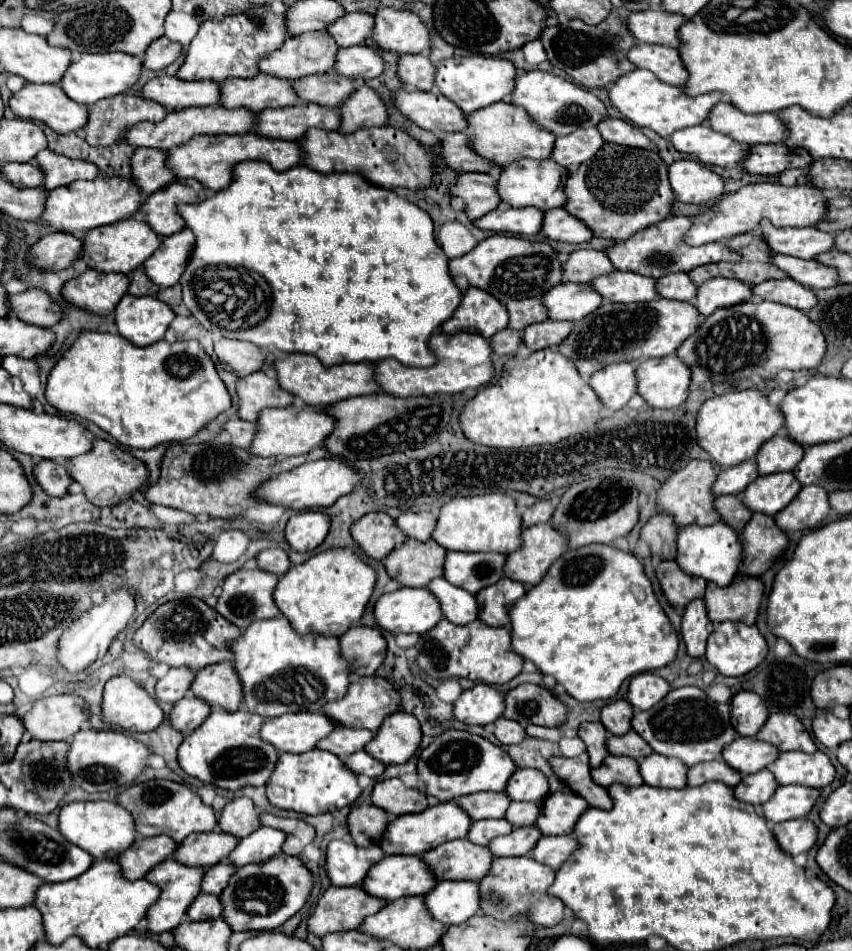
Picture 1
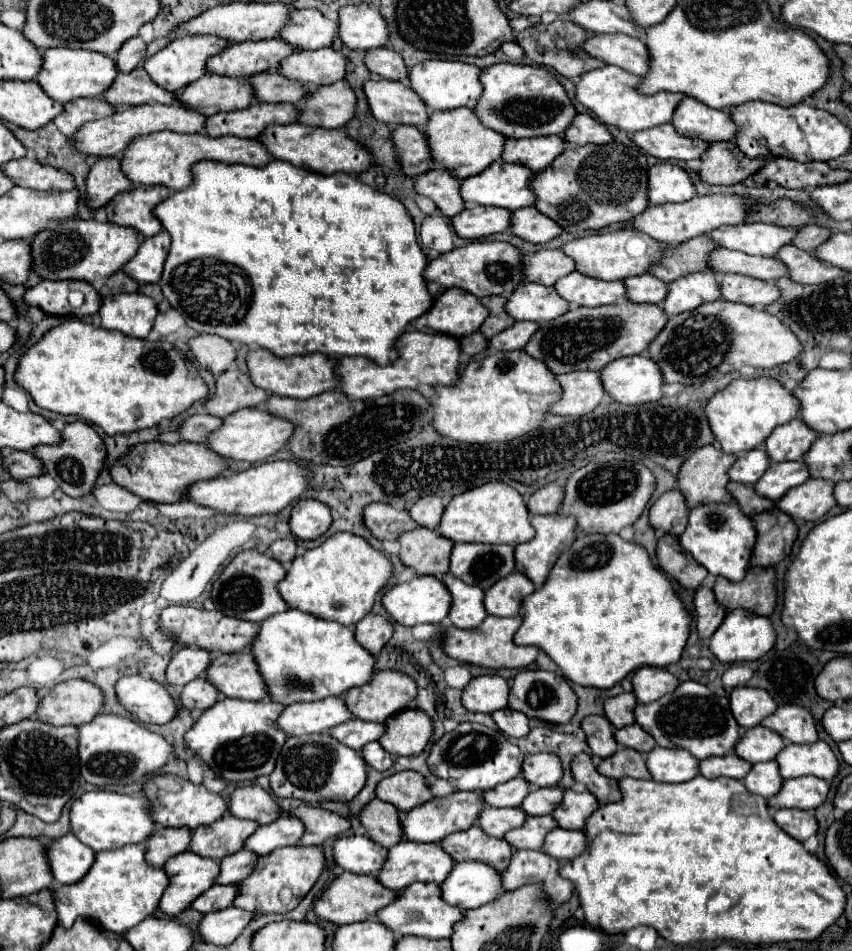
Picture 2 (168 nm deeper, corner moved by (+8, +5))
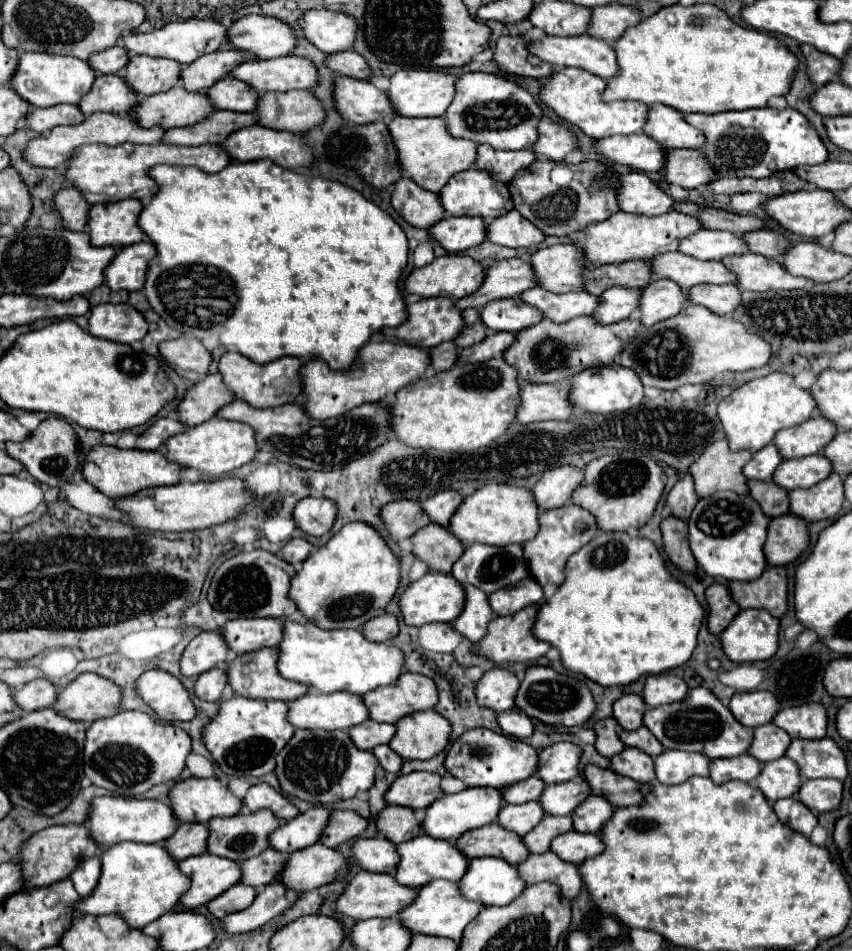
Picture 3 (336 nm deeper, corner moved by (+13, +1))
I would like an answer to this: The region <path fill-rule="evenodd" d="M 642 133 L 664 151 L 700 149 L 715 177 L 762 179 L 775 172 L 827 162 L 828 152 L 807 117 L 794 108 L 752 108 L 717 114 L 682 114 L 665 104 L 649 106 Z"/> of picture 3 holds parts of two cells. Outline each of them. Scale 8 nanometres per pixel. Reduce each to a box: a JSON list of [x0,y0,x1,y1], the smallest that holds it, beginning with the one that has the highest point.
[[642,104,704,151],[683,108,828,179]]

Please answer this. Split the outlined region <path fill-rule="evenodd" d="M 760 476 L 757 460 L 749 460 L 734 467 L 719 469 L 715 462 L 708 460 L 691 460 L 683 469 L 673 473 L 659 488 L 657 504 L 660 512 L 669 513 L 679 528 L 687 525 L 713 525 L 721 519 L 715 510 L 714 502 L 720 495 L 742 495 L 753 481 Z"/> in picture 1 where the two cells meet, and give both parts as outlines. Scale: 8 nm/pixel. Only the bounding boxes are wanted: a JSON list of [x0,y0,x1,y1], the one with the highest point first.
[[657,459,721,528],[712,460,759,497]]

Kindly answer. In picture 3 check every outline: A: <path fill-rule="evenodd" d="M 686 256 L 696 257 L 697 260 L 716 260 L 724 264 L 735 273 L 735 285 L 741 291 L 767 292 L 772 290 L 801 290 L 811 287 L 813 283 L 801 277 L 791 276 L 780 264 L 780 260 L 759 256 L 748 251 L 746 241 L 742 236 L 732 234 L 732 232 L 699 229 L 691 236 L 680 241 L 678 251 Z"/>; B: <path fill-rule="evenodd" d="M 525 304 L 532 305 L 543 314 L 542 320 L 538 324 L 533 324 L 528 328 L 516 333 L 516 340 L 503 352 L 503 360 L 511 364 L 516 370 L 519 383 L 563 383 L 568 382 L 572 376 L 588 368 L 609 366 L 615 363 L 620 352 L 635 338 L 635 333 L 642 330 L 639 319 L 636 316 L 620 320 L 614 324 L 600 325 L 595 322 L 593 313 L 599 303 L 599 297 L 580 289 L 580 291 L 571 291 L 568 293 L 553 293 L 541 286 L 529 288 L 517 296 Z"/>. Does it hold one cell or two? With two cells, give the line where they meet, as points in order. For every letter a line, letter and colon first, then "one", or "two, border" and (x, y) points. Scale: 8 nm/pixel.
A: two, border (747, 251), (742, 254), (727, 255), (719, 261)
B: two, border (592, 315), (576, 316), (561, 323), (555, 323), (551, 319), (543, 317)

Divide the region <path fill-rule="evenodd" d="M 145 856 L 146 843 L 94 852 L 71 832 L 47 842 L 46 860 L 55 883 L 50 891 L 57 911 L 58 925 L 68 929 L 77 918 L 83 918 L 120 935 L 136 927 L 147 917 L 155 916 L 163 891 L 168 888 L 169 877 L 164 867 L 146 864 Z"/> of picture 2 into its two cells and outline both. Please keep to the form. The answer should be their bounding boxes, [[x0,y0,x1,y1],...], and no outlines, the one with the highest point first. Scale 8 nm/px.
[[46,832,95,885],[50,843,169,935]]

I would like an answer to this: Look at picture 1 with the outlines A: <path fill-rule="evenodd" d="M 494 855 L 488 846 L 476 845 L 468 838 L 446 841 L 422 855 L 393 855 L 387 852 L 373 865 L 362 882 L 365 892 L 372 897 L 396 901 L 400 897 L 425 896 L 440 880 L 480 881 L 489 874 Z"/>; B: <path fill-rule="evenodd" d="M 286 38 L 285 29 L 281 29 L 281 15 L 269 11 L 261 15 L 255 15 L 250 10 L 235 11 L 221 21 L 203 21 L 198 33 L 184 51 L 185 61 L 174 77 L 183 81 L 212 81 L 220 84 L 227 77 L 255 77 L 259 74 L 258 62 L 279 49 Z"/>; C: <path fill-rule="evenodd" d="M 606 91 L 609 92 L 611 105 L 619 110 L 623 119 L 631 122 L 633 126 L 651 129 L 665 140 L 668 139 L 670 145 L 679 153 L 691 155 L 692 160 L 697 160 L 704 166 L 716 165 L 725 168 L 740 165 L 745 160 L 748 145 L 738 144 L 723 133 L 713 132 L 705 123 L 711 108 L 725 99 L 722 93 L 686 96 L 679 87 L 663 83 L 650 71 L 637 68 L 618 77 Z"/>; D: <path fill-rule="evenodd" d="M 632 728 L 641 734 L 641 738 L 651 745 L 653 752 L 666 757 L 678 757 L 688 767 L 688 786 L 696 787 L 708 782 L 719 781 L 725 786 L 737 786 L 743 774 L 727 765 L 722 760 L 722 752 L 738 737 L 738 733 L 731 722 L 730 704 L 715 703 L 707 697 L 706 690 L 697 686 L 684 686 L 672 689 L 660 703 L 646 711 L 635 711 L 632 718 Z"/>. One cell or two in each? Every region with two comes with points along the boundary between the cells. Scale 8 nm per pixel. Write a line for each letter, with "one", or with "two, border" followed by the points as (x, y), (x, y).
A: two, border (422, 855), (422, 859), (440, 879)
B: one
C: two, border (704, 123), (676, 129), (668, 138)
D: two, border (721, 760), (716, 758), (697, 762), (688, 768)

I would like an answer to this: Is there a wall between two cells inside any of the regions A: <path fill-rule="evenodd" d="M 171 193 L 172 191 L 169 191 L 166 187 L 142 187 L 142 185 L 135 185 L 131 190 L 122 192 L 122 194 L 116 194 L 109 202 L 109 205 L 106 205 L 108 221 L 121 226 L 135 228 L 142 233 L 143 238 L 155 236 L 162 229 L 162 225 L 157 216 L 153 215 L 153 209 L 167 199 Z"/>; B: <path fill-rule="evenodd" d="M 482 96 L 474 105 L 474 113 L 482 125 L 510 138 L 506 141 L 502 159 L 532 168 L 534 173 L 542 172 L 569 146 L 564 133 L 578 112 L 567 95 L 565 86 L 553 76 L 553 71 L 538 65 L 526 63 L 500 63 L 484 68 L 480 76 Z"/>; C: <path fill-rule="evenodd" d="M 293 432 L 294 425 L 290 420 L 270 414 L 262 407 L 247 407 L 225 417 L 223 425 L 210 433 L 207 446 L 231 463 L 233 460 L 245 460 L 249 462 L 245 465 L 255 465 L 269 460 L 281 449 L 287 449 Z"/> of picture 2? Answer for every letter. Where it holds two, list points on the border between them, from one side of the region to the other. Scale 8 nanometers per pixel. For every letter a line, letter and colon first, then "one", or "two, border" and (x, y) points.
A: one
B: two, border (563, 135), (549, 134), (537, 135), (533, 138), (510, 139)
C: one

